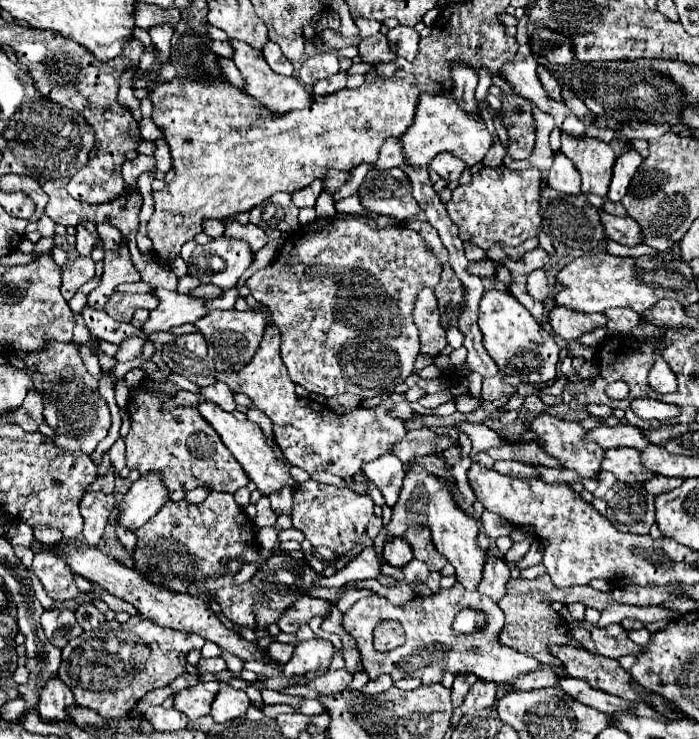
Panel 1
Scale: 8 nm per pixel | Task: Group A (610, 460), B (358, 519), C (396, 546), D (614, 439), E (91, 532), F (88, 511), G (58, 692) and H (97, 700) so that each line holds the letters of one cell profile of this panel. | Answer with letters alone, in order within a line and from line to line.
A
B
C
D
E F
G
H

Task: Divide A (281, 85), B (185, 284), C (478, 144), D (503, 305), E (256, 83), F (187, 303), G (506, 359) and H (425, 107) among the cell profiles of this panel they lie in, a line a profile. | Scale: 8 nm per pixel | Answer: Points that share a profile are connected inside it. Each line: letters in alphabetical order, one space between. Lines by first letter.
A E
B
C H
D G
F

